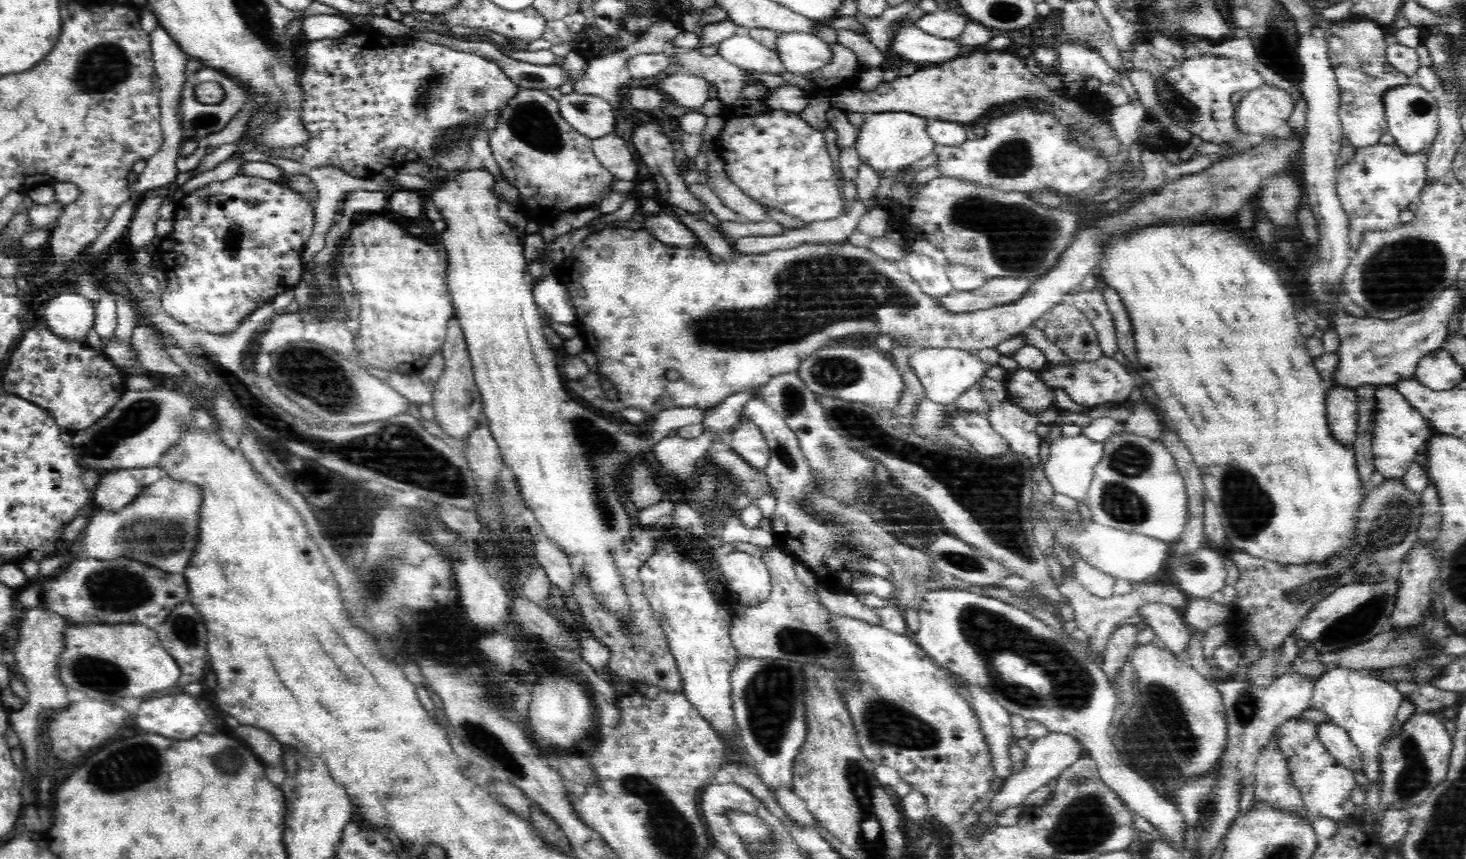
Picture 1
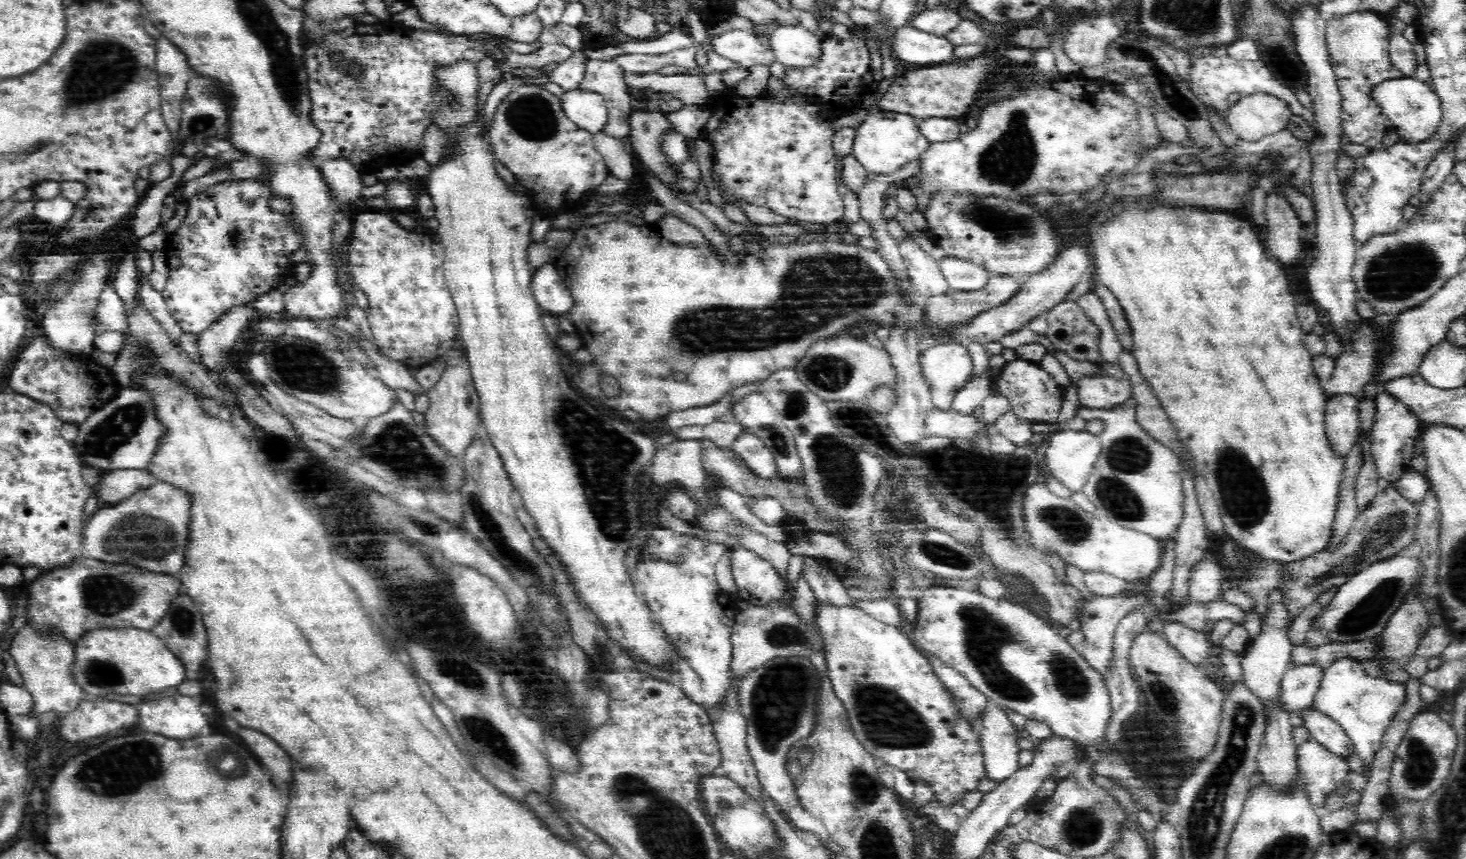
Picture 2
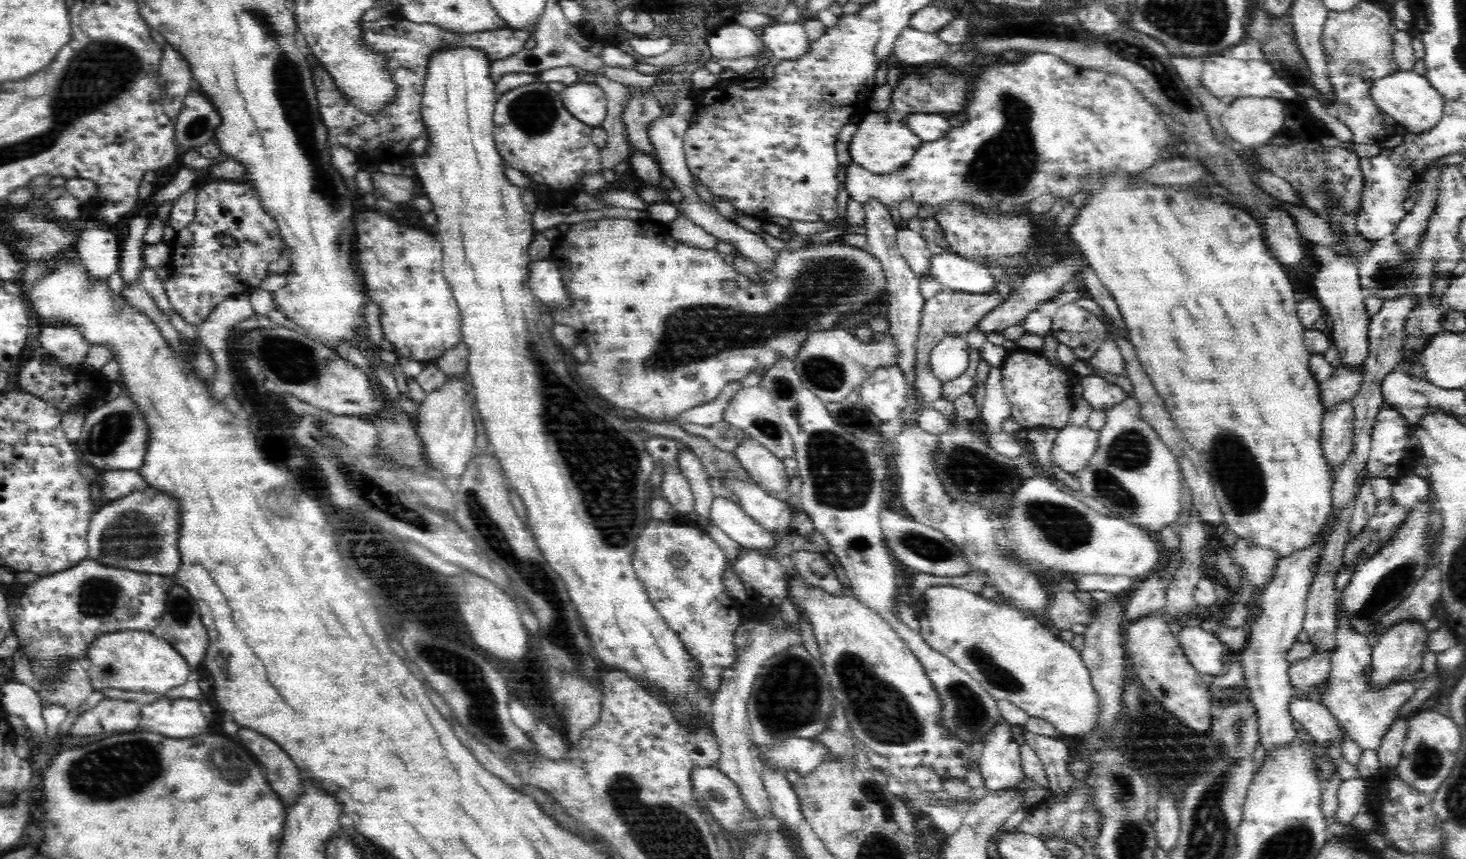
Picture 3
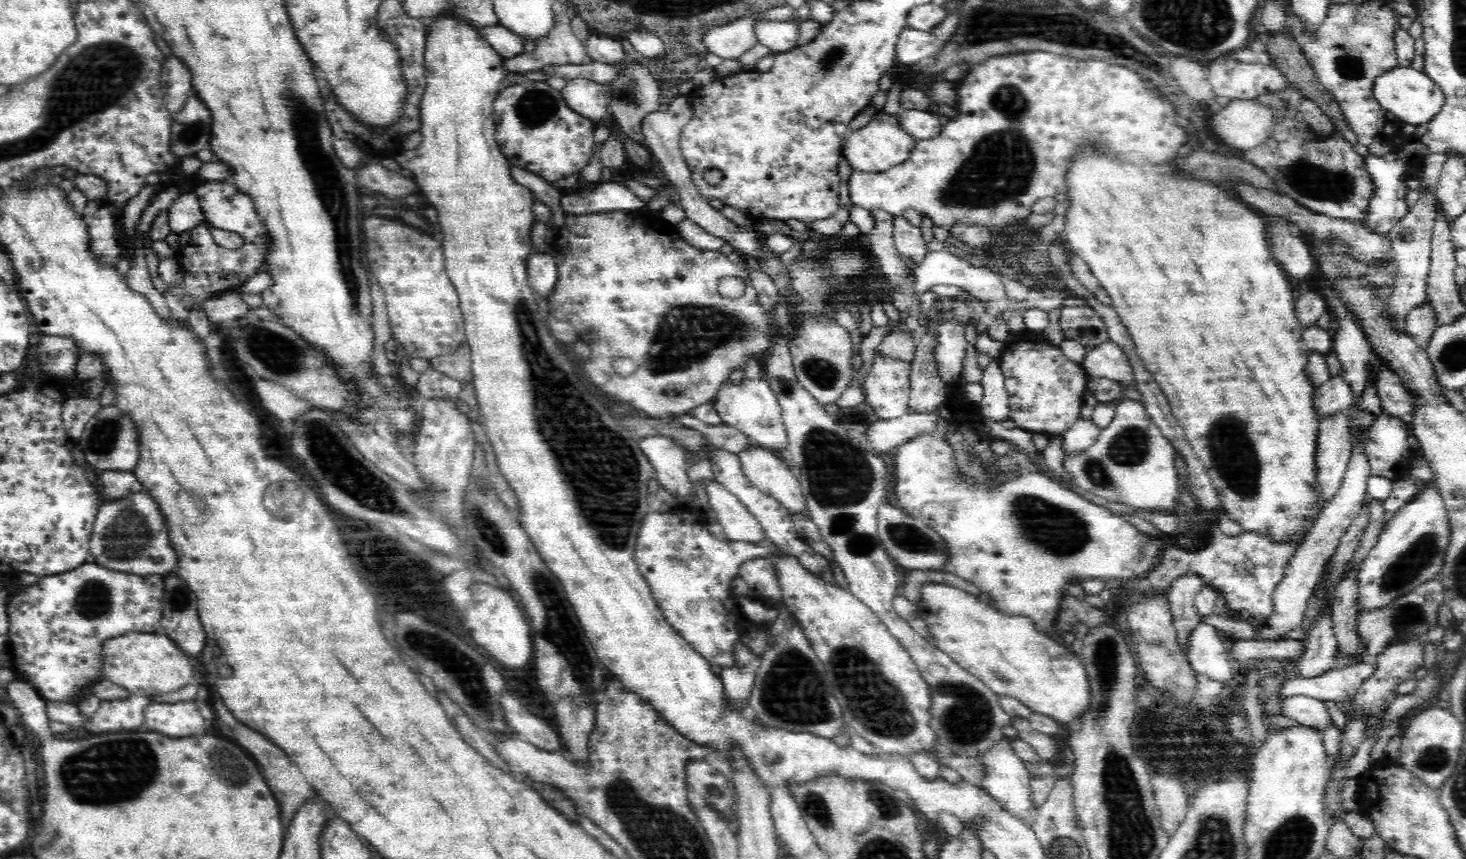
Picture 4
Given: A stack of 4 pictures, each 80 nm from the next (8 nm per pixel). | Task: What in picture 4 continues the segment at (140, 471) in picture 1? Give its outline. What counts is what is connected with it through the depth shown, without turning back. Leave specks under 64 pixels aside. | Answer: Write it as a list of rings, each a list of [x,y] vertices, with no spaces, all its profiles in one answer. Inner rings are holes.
[[[105,470],[94,476],[97,485],[102,486],[103,492],[108,498],[123,499],[134,492],[142,492],[143,486],[138,482],[136,475],[132,471]]]

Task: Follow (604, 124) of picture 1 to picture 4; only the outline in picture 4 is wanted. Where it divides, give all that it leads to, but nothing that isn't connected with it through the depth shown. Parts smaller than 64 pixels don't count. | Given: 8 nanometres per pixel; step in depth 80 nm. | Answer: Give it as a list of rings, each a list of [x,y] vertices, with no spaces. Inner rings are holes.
[[[578,78],[567,80],[566,86],[561,90],[565,104],[572,108],[577,115],[598,122],[608,118],[609,110],[607,92],[609,84],[598,84],[592,80]]]

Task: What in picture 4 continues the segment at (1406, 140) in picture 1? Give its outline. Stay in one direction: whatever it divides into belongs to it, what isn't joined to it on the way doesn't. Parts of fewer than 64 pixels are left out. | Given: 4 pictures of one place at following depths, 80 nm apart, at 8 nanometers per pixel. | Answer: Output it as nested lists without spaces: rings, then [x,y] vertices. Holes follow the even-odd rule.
[[[1396,66],[1376,79],[1373,95],[1385,111],[1392,112],[1404,124],[1422,127],[1430,123],[1442,111],[1445,96],[1439,87],[1429,79],[1428,74],[1410,66]]]

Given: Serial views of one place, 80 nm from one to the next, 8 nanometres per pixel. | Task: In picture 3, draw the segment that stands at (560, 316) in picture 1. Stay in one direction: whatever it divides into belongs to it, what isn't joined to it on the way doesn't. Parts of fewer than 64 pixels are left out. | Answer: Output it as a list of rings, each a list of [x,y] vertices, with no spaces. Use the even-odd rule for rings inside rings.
[[[550,259],[531,261],[528,284],[540,304],[549,308],[567,307],[572,304],[558,265]]]

